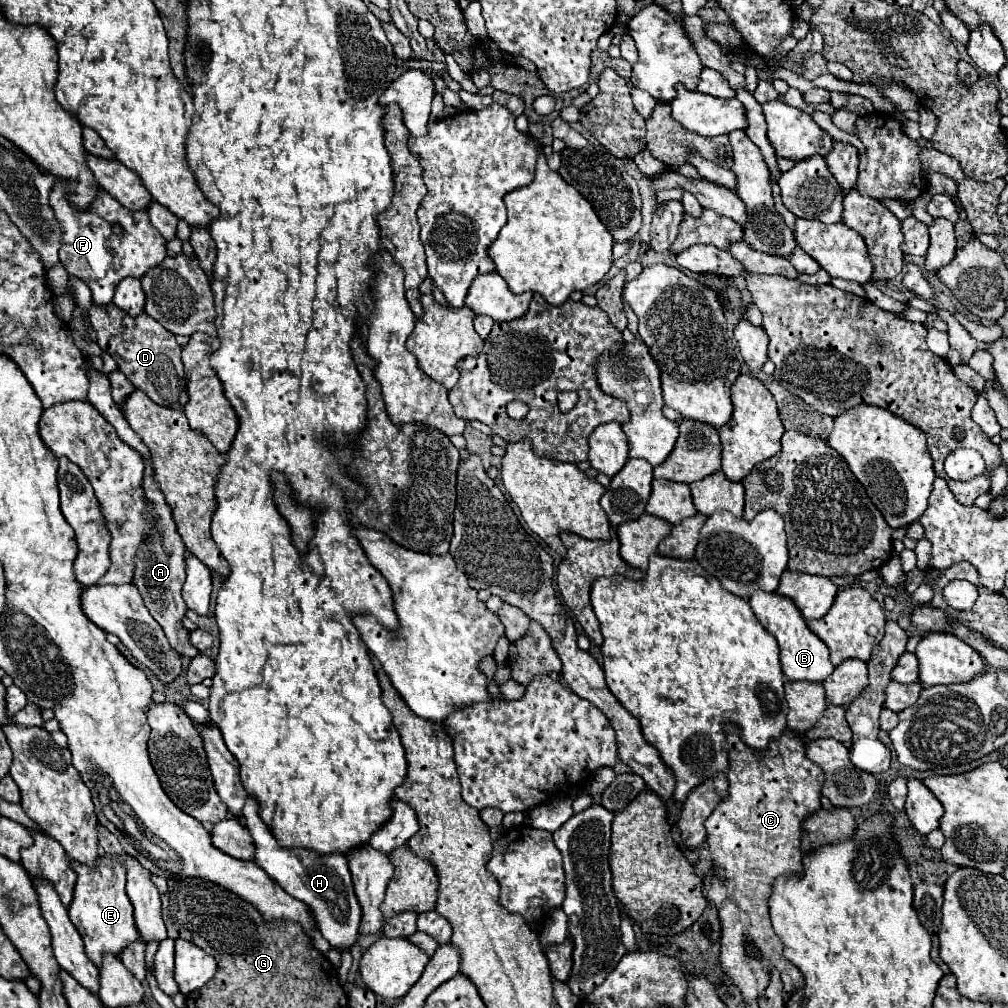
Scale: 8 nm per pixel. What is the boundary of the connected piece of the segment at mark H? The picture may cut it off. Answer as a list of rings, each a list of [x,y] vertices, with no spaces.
[[[247,800],[243,808],[245,826],[251,832],[253,844],[257,848],[255,852],[255,864],[259,864],[289,896],[297,898],[299,902],[307,904],[307,908],[313,914],[315,926],[319,932],[329,940],[329,944],[339,950],[351,950],[351,946],[357,942],[357,928],[361,924],[361,908],[357,904],[357,896],[353,892],[351,874],[347,868],[345,856],[313,856],[313,852],[305,852],[303,848],[281,848],[277,840],[273,840],[273,834],[269,828],[261,824],[261,818],[257,816],[257,802]]]

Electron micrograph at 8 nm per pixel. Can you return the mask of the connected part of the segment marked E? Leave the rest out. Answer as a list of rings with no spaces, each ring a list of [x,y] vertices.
[[[99,856],[93,866],[71,860],[71,868],[77,874],[73,902],[69,906],[69,918],[73,926],[79,930],[85,954],[93,964],[101,964],[103,952],[119,954],[127,944],[137,940],[137,930],[133,928],[133,906],[129,904],[129,896],[125,894],[125,868],[121,862],[111,860],[107,856]]]

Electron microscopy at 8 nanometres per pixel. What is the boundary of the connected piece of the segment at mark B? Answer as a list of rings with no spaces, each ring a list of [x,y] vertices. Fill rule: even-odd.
[[[753,592],[749,596],[749,604],[755,612],[755,616],[759,618],[759,622],[767,628],[767,632],[771,632],[779,644],[781,650],[781,668],[783,674],[789,680],[807,680],[807,682],[823,682],[831,672],[833,672],[833,664],[829,660],[829,648],[825,648],[825,644],[813,636],[813,632],[807,628],[805,618],[801,616],[801,612],[797,612],[797,606],[787,600],[785,596],[773,592]]]

